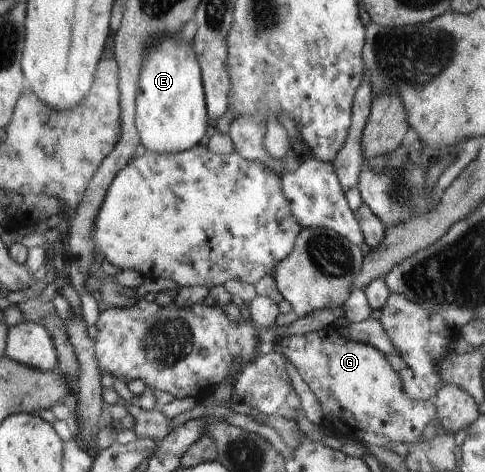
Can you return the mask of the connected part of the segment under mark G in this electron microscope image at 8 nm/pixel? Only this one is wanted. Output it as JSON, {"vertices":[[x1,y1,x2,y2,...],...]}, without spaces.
{"vertices":[[333,326,305,335,287,335,278,342,281,354,293,363,301,379,317,397,323,411,321,425,331,429,333,435,343,440,353,440,358,445,378,445,391,451,397,443,417,442,429,423,433,423,438,431,447,432,439,423,434,402,411,399,402,384,401,374,391,369,385,354,375,346,347,339,345,335,339,335]]}

